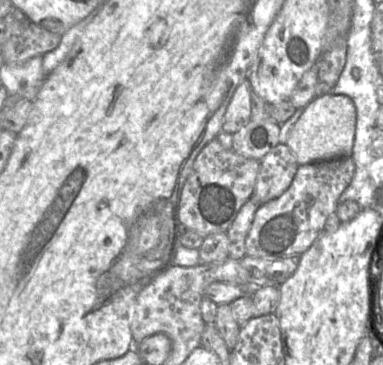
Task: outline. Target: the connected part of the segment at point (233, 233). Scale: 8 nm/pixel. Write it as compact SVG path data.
M249 199L241 207L234 221L226 231L229 239L228 259L240 260L246 255L246 236L259 206L253 200Z

